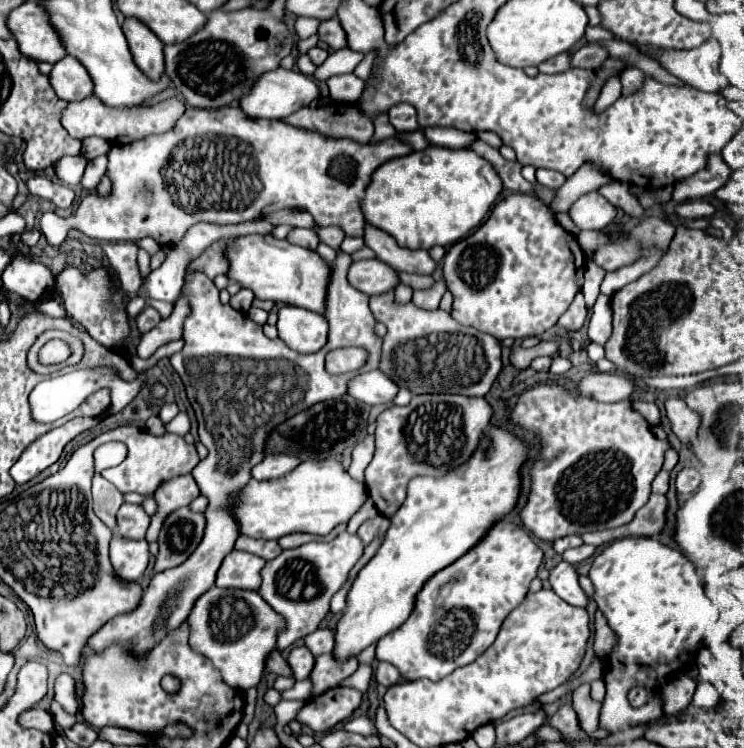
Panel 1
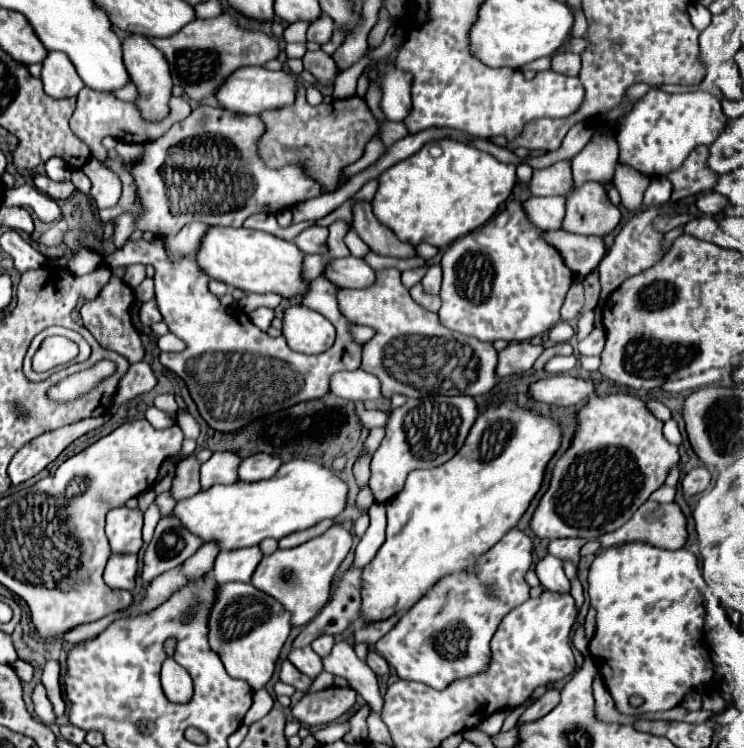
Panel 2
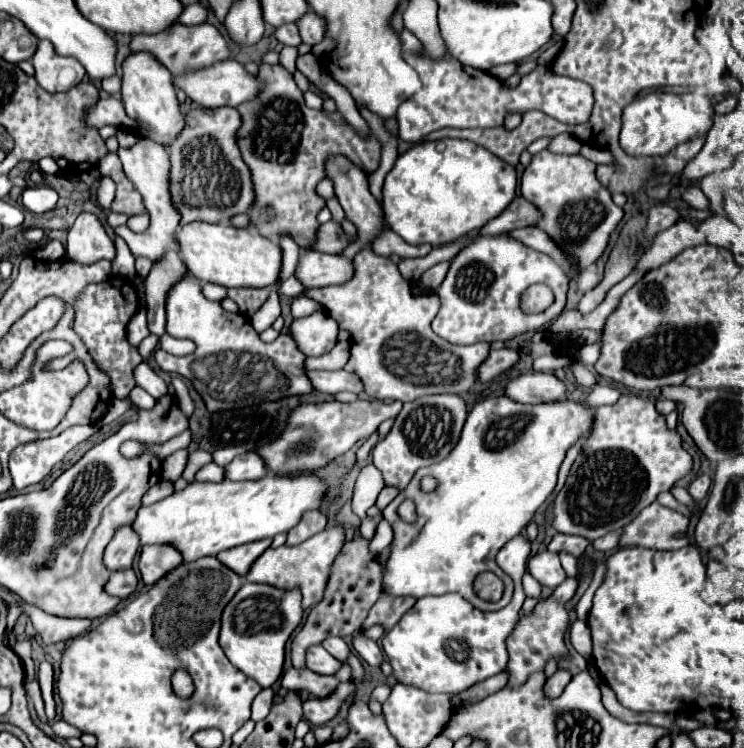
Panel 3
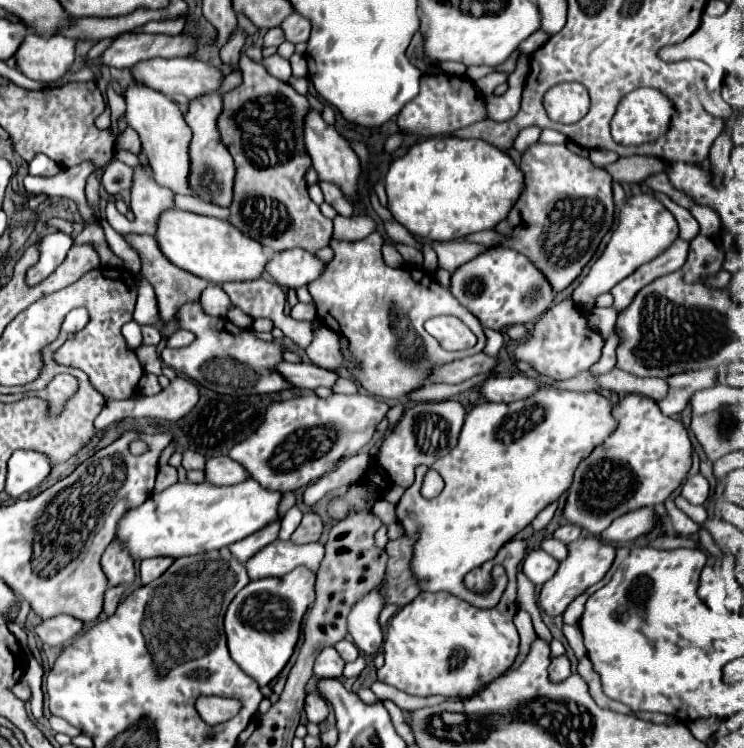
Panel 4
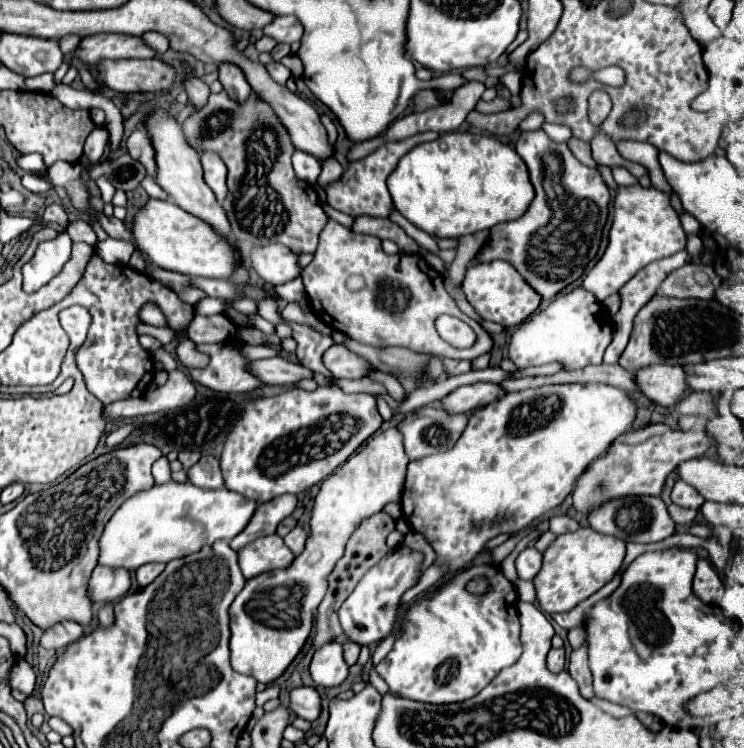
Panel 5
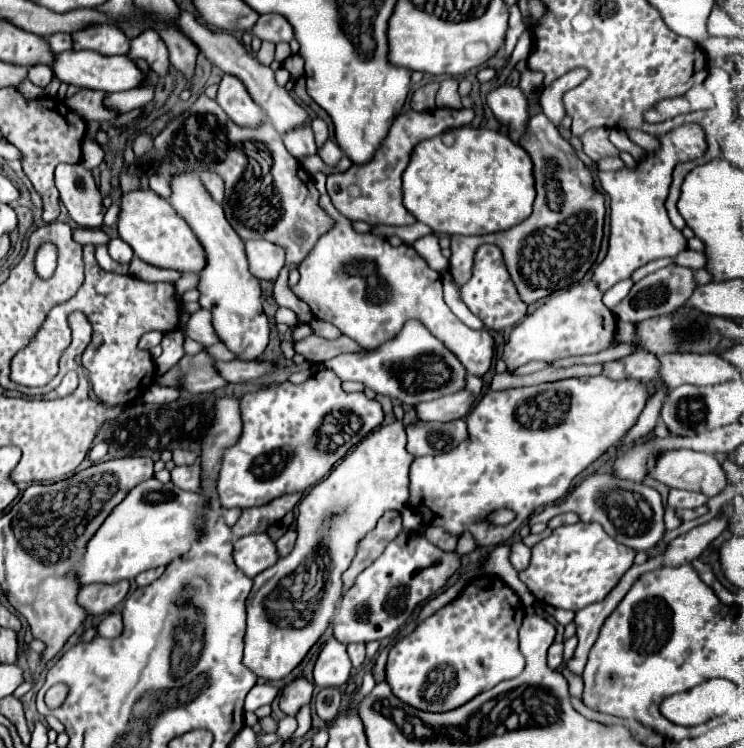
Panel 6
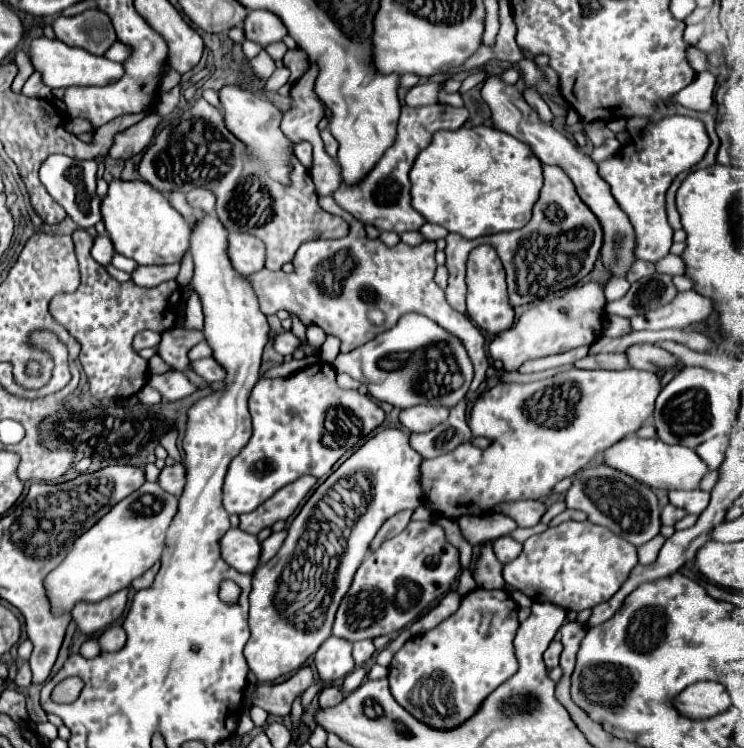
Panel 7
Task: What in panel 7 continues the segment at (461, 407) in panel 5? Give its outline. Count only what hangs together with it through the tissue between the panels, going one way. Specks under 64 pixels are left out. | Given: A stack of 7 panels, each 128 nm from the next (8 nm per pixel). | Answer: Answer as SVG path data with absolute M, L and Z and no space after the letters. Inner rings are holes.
M412 406L400 412L400 422L406 426L410 432L428 432L434 426L442 424L448 418L450 410L448 408L438 408L438 406Z

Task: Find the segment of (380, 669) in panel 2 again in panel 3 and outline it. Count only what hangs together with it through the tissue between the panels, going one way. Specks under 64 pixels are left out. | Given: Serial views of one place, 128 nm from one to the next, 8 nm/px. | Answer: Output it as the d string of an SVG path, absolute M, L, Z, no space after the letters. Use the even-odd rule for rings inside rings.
M358 630L358 634L356 634L354 640L352 640L352 646L354 646L356 654L358 654L360 658L364 658L370 666L380 666L380 664L382 664L384 654L382 654L380 644L374 642L374 640L370 640L370 638L364 634L364 630Z

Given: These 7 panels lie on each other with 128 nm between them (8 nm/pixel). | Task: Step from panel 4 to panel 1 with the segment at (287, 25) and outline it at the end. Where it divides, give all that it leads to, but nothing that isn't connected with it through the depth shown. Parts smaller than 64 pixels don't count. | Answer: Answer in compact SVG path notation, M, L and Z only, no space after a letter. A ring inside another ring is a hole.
M330 18L330 20L324 20L320 22L318 26L318 38L322 42L326 42L330 48L338 50L338 48L344 48L346 46L346 36L344 36L344 30L340 26L340 22L336 18Z

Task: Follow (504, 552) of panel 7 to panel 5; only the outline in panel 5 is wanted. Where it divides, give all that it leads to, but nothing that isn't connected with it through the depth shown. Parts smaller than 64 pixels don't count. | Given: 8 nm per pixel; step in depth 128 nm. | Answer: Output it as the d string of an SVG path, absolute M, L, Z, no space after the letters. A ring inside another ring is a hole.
M524 548L516 558L516 572L522 580L532 580L532 576L540 570L542 564L542 552L536 548Z

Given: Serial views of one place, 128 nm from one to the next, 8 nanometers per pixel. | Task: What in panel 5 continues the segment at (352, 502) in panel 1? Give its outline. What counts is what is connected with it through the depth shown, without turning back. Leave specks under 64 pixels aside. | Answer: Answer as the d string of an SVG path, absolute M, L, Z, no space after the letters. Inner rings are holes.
M172 480L154 484L148 490L136 492L116 510L116 514L112 514L98 540L98 564L108 568L138 570L148 562L184 558L204 546L204 536L206 544L214 544L218 538L232 540L244 530L244 524L248 524L254 510L254 500L244 500L244 496L236 496L236 492L228 492L226 488L202 490L192 484Z

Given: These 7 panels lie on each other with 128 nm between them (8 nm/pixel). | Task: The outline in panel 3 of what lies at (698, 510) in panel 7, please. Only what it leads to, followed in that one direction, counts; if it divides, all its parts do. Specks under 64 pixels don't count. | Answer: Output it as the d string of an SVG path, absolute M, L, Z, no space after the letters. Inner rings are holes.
M700 474L690 486L688 486L688 492L690 492L690 496L696 500L696 502L700 502L706 494L708 494L708 490L710 490L710 478L706 476L706 474Z

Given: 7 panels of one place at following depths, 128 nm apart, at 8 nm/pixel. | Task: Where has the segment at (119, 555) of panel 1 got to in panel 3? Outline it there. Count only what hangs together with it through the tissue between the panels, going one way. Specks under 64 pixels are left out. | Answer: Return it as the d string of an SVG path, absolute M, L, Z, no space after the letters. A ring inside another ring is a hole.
M112 572L108 584L106 584L106 592L110 596L116 596L120 600L126 600L132 592L136 590L136 574L132 572Z

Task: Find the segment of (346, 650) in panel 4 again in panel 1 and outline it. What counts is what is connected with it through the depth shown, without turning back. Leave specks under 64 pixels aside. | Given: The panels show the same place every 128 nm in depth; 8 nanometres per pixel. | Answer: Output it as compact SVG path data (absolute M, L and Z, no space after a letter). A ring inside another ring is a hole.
M328 628L324 630L314 630L312 634L308 634L304 638L304 644L308 646L308 650L314 654L314 656L320 656L320 654L328 654L334 650L334 632L330 632Z

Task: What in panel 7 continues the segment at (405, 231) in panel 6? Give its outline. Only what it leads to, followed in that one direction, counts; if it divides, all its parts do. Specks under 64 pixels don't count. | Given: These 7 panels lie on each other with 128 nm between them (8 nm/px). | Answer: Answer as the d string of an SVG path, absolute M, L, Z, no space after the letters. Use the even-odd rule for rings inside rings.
M424 224L422 228L420 228L420 234L426 238L426 240L438 240L438 238L446 238L446 230L442 228L442 226L436 226L436 224Z

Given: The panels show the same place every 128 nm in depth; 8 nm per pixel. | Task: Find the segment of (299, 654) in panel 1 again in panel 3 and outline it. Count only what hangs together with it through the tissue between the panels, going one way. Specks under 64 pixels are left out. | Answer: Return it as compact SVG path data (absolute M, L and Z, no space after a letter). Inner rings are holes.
M312 646L306 656L306 666L316 674L336 674L342 666L340 660L336 660L330 652L326 652L322 646Z

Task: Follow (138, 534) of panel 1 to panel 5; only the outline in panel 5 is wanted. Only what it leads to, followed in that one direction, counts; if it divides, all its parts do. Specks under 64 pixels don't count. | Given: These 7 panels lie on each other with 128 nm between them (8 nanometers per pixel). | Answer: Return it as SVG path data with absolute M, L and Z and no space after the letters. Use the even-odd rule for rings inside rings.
M96 566L90 582L88 582L88 596L94 604L116 602L122 598L130 588L130 572L120 568L100 568Z

